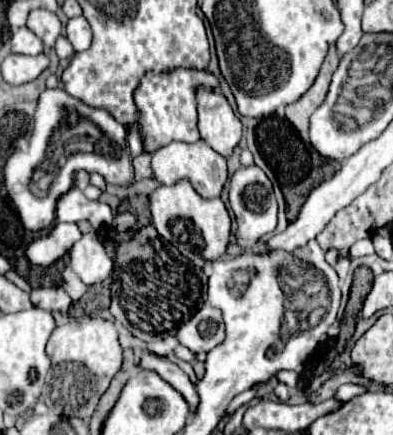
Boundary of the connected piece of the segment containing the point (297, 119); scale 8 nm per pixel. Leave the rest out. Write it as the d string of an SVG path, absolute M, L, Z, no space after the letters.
M332 45L326 59L324 59L324 65L322 65L322 69L320 69L320 73L314 81L314 85L294 105L286 107L286 119L292 121L292 125L296 125L300 135L304 135L308 131L310 115L324 103L324 97L328 93L328 85L330 85L332 73L336 71L338 61L340 61L340 55L336 51L336 45Z

